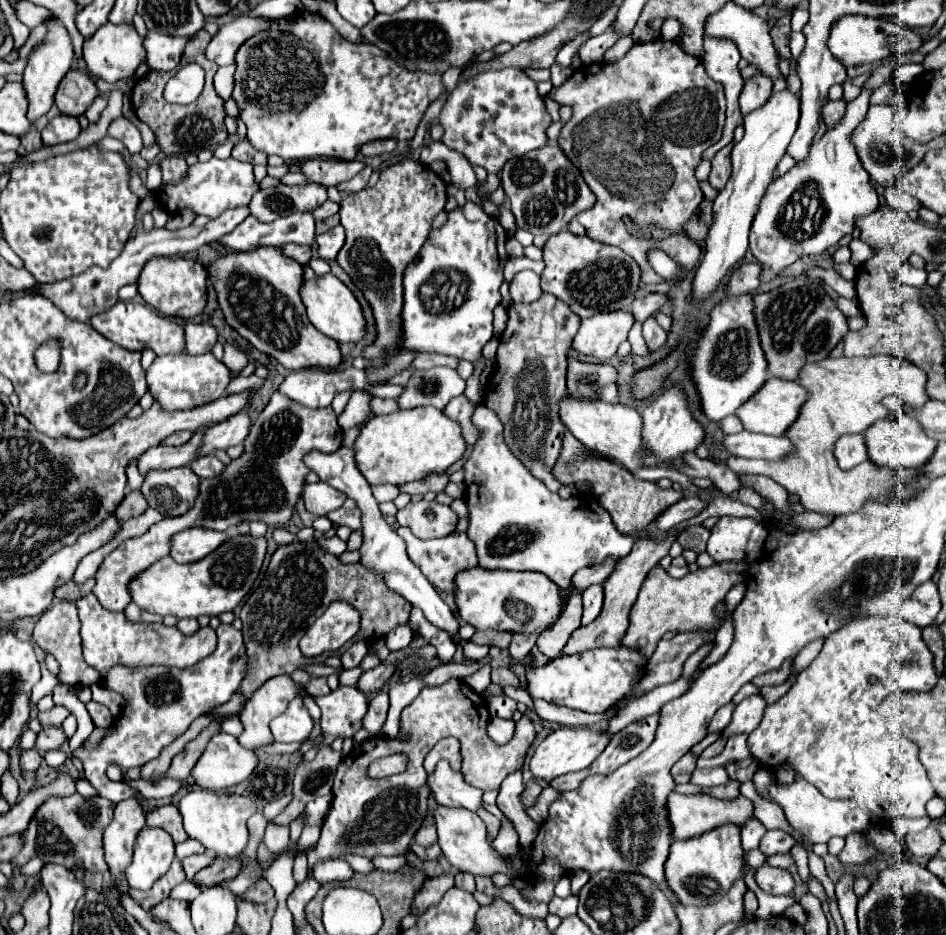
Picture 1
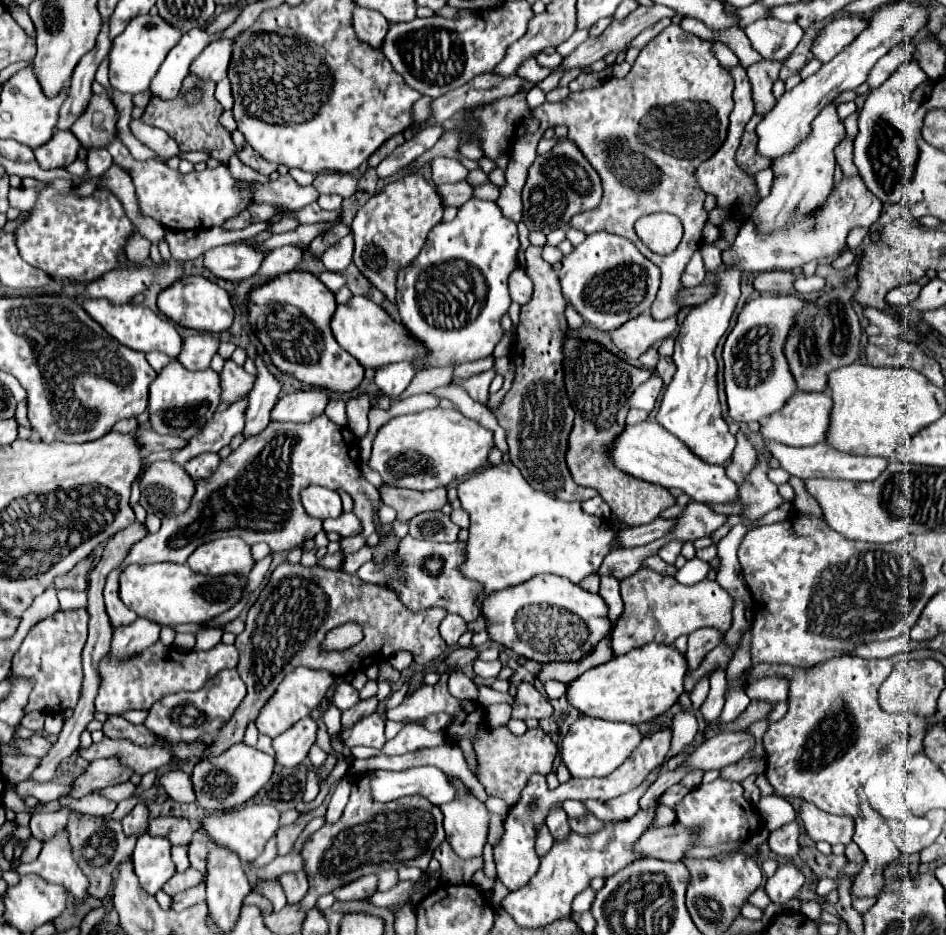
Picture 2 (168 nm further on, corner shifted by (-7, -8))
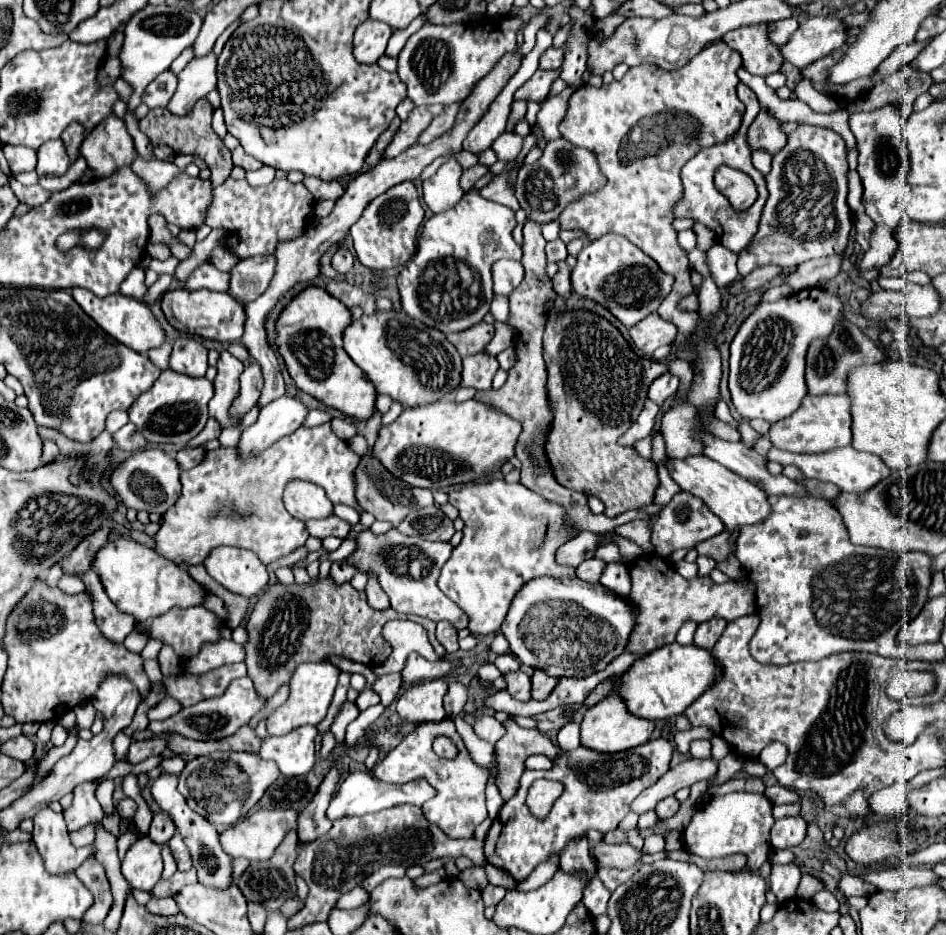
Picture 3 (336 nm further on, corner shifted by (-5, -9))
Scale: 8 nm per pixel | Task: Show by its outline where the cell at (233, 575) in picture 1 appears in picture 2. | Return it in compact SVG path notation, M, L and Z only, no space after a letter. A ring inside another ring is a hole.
M131 564L121 574L121 600L125 606L135 610L139 616L157 622L161 626L177 626L187 622L209 622L237 602L243 600L243 592L247 586L245 576L201 576L195 574L187 564Z

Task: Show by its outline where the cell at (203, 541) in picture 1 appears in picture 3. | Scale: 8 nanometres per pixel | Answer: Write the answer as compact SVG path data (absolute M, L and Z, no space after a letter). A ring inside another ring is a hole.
M219 547L203 563L207 573L231 593L257 597L269 583L267 567L255 553L239 547Z

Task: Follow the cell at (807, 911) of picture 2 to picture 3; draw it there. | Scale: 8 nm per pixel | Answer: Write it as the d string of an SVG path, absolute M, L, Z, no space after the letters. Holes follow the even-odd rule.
M823 889L819 895L813 897L813 903L815 903L819 909L823 909L823 911L839 911L839 901L837 901L837 897L835 897L833 893L825 891L825 889Z

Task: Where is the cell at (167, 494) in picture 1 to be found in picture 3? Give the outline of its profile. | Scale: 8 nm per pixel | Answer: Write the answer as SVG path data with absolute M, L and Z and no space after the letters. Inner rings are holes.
M147 447L141 451L135 451L131 457L127 457L119 467L115 467L111 471L111 485L117 491L117 495L121 497L123 505L135 511L147 511L147 513L165 513L169 507L175 505L175 501L181 495L181 483L179 483L179 465L175 461L173 455L165 453L159 447Z

